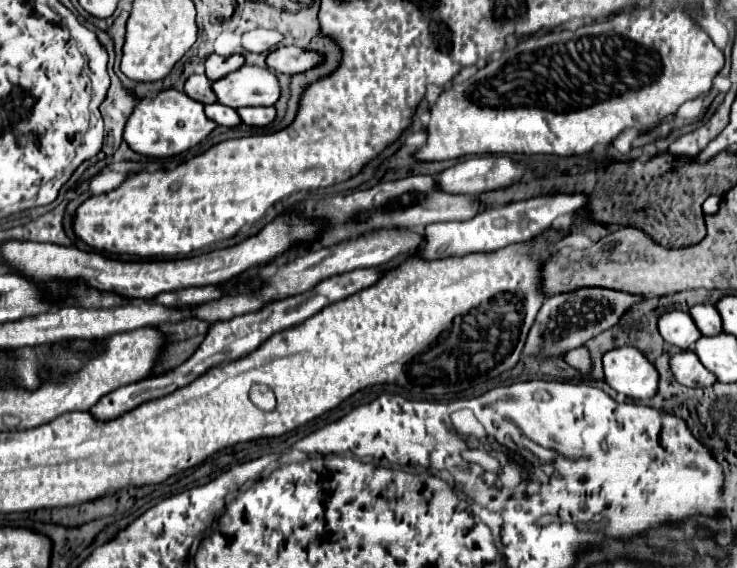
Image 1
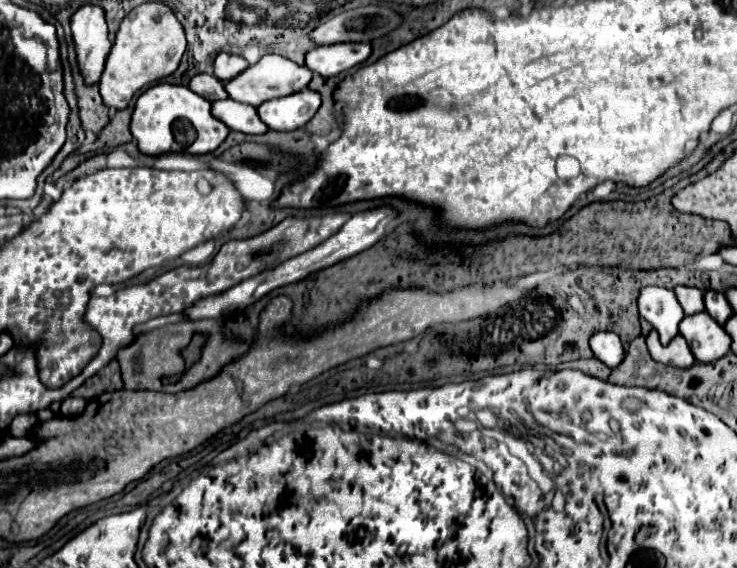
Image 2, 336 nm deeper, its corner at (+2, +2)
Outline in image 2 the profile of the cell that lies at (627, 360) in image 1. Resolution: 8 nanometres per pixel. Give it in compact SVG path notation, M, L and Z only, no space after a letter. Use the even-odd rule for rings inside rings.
M612 331L594 333L590 337L590 349L608 367L616 367L624 359L624 347L620 343L620 337L616 333L612 333Z

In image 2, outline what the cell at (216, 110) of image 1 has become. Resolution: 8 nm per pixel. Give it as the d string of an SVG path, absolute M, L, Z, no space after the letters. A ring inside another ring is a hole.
M232 99L216 101L212 103L212 115L226 123L232 131L240 131L246 135L262 135L268 131L268 125L264 125L252 105L236 103Z

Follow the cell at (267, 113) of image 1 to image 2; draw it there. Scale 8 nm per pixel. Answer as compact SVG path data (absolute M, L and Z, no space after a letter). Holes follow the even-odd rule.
M302 89L288 97L266 101L258 107L260 119L274 131L294 131L306 125L320 107L320 93Z

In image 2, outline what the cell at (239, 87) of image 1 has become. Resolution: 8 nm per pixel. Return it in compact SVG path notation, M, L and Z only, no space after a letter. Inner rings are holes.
M264 55L256 65L250 65L238 77L234 77L232 81L228 81L226 83L226 91L228 91L228 95L234 101L240 101L240 103L248 103L252 107L258 107L264 101L298 93L300 89L308 87L312 75L314 73L306 65L298 65L298 63L294 63L294 61L290 61L290 59L282 57L282 55Z

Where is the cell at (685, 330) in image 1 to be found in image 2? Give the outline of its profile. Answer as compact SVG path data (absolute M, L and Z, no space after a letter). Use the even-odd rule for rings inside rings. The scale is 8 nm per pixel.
M644 287L638 295L638 311L658 333L664 345L678 333L678 323L684 317L684 311L672 289L664 287Z

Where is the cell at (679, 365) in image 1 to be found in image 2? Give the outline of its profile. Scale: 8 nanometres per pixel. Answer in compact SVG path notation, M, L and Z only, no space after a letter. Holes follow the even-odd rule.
M656 329L650 331L650 335L646 337L646 343L648 343L648 349L650 349L650 355L658 361L658 363L664 363L664 365L674 365L674 367L690 367L692 361L694 361L694 355L686 343L686 339L682 335L676 335L668 345L662 345L660 339L658 339L658 333Z

